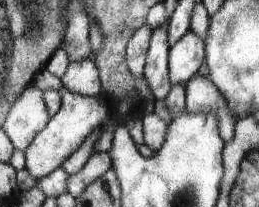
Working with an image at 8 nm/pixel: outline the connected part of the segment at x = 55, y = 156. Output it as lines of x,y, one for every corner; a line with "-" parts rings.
46,69
39,73
33,85
45,91
47,89
57,90
60,93
62,104
56,114
50,118
45,127
33,138
33,141
24,149
26,157
26,169
37,181
48,173
62,167
62,163
73,155
83,145
84,139
88,138
103,123
108,115
108,107
101,95
85,97
71,93
61,83
61,79
51,75

